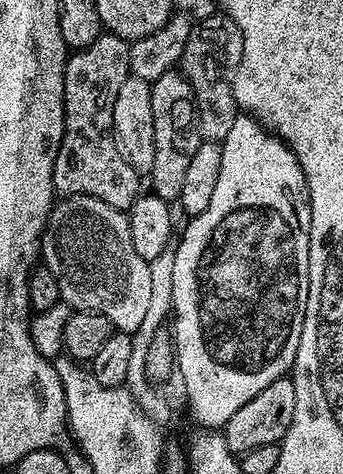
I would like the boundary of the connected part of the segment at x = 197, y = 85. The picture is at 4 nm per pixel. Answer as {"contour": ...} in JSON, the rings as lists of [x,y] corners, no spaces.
{"contour":[[[217,17],[200,20],[191,29],[191,37],[187,37],[187,45],[183,45],[183,53],[179,70],[191,85],[193,99],[197,109],[197,128],[201,130],[201,138],[205,141],[220,141],[231,133],[231,125],[235,125],[239,108],[235,101],[233,84],[221,72],[221,23]]]}

